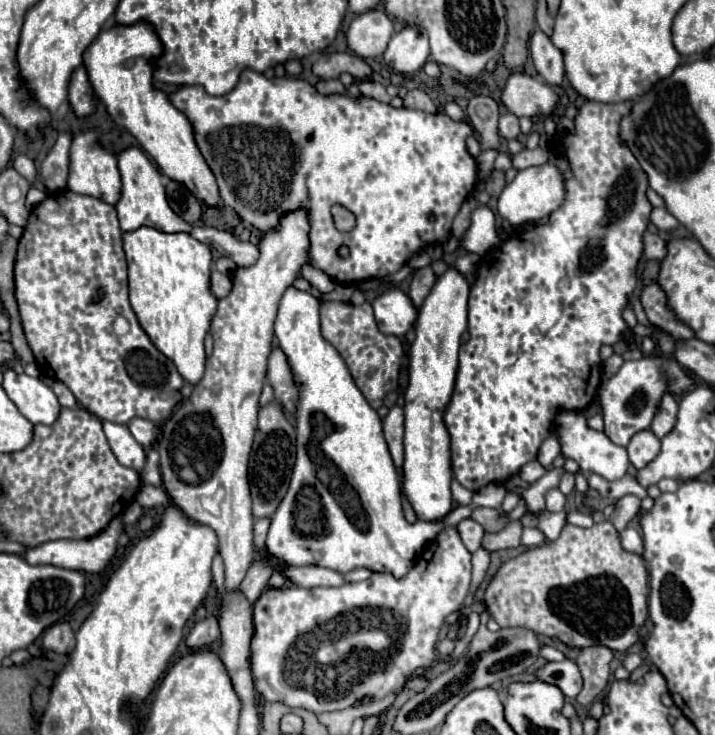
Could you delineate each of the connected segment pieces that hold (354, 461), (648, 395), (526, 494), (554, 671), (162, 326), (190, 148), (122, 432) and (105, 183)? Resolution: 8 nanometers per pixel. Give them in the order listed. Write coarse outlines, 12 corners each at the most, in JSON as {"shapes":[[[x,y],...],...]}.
{"shapes":[[[287,287],[297,461],[267,553],[403,577],[439,523],[403,517],[377,411]],[[673,357],[625,361],[599,387],[605,435],[625,447],[665,393],[695,379]],[[549,469],[525,489],[513,489],[535,515],[545,511],[545,493],[559,485],[565,469]],[[571,659],[547,663],[535,675],[557,685],[565,697],[581,691],[581,673]],[[123,233],[129,299],[185,383],[205,371],[217,311],[211,249]],[[149,23],[111,27],[83,63],[113,121],[207,207],[221,203],[189,119],[153,89]],[[103,423],[117,461],[143,471],[145,451],[127,425]],[[93,131],[73,139],[67,187],[109,205],[121,199],[117,157]]]}

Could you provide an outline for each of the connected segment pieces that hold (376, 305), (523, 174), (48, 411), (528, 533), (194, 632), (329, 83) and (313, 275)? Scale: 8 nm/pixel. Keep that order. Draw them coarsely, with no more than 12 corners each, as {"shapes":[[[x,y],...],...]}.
{"shapes":[[[401,289],[373,301],[379,331],[403,337],[419,313]],[[553,163],[527,167],[501,191],[497,211],[513,227],[563,203]],[[7,369],[1,385],[33,425],[53,425],[61,403],[49,385]],[[537,527],[523,529],[525,547],[537,547],[547,541]],[[217,617],[191,627],[185,643],[189,649],[205,649],[219,637]],[[339,79],[317,83],[321,95],[345,95],[347,89]],[[305,265],[300,275],[321,293],[329,293],[335,282],[323,271]]]}

